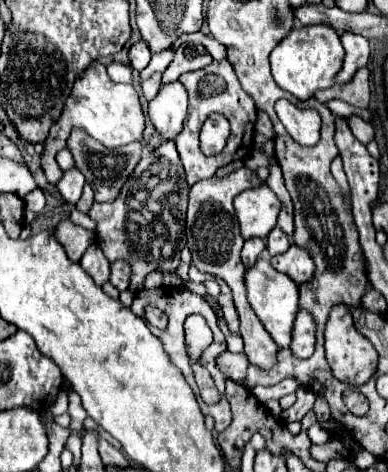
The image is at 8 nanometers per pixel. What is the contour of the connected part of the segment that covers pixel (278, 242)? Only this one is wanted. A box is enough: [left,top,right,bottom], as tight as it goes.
[266,226,290,256]

